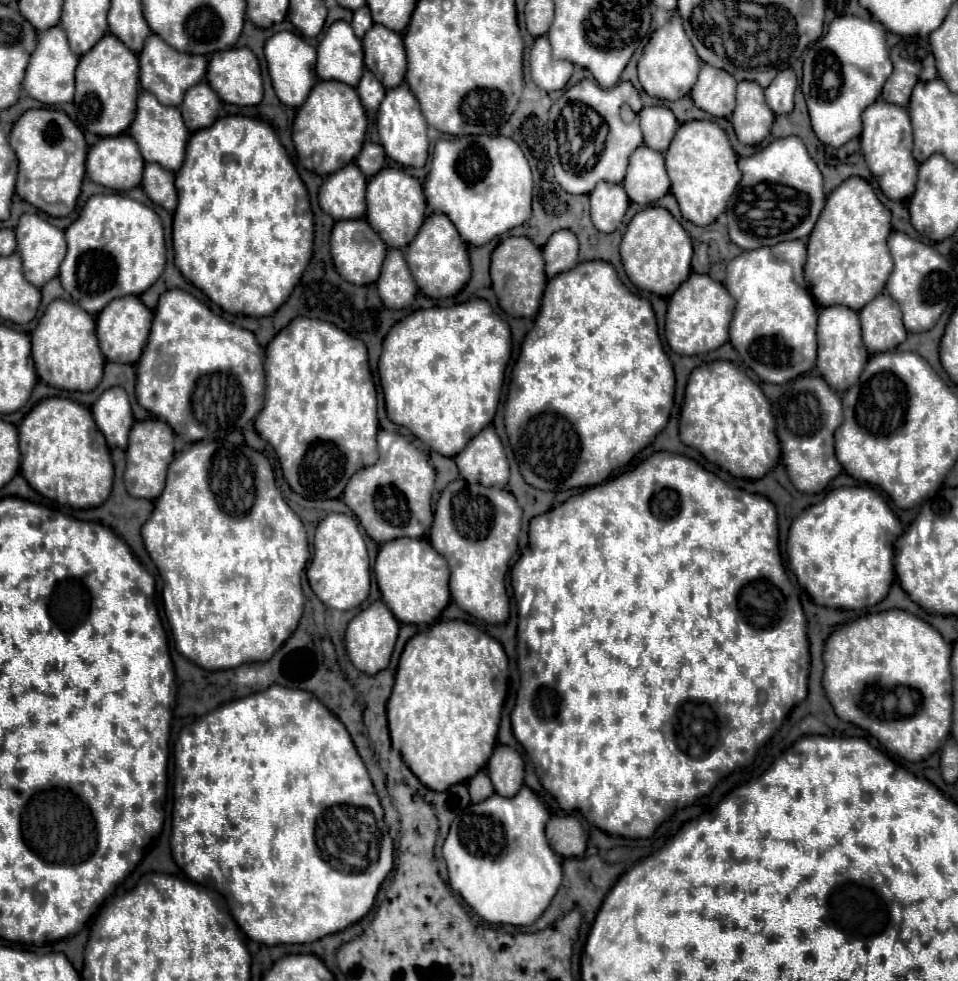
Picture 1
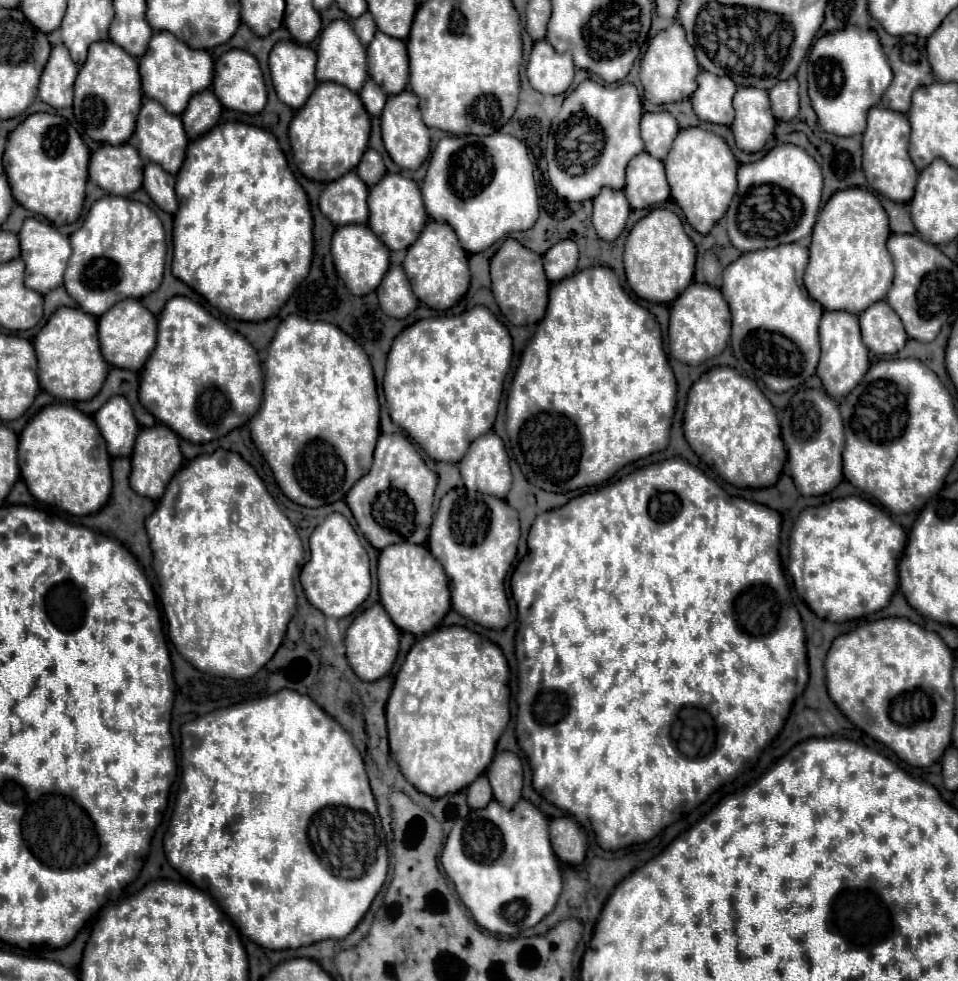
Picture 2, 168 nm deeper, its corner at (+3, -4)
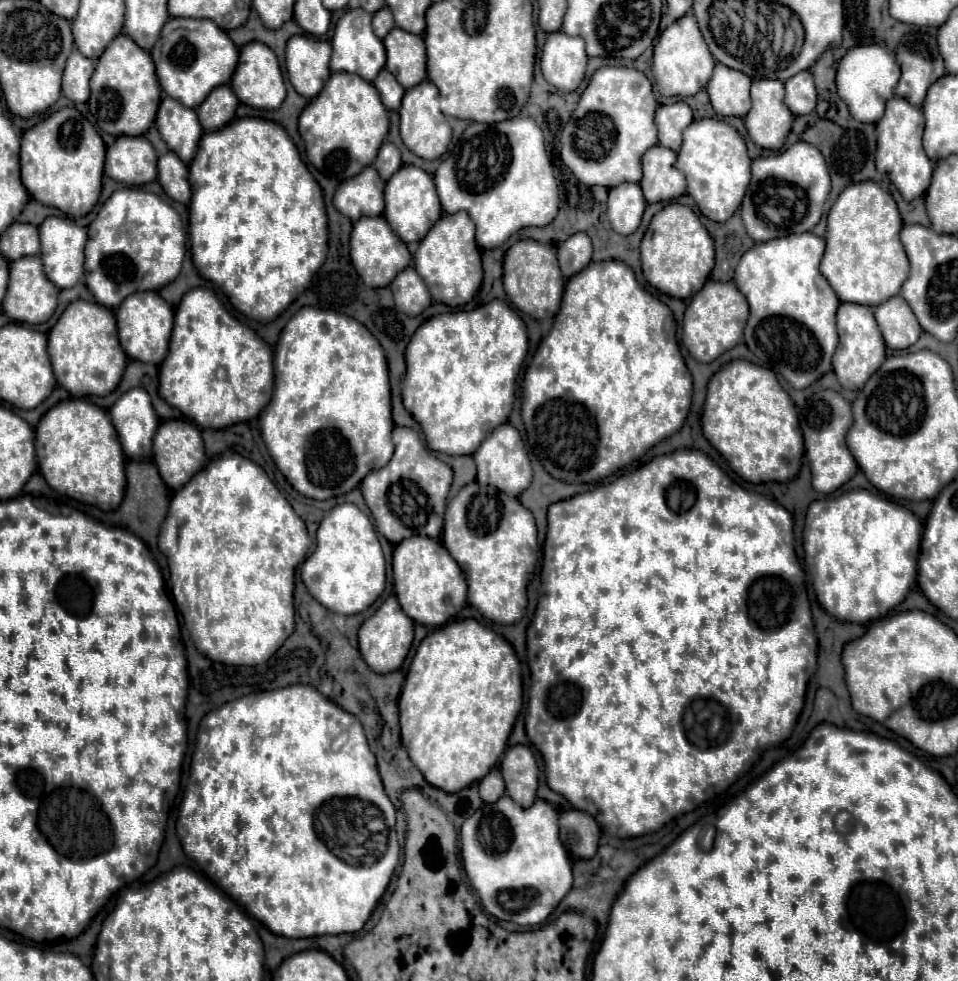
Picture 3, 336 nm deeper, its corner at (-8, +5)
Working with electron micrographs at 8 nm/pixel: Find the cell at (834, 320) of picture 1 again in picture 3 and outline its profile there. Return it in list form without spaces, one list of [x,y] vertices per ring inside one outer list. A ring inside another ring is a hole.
[[[840,303],[838,315],[836,315],[836,325],[838,325],[840,341],[838,341],[834,359],[832,359],[834,373],[844,389],[862,389],[866,379],[870,379],[870,375],[874,375],[874,371],[878,371],[878,367],[882,365],[882,361],[886,357],[886,345],[878,331],[874,313],[866,305]]]

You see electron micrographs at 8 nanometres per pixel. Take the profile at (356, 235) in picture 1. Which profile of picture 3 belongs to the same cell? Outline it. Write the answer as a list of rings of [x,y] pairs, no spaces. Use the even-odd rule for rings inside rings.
[[[362,217],[354,223],[354,229],[350,233],[350,261],[366,287],[376,289],[390,285],[394,275],[410,263],[410,253],[406,243],[402,243],[402,239],[390,231],[390,225],[384,217]]]

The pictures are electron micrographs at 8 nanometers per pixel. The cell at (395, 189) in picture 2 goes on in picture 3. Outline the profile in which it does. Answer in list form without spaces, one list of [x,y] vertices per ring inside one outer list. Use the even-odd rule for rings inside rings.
[[[402,165],[386,183],[386,191],[384,191],[384,201],[386,201],[386,209],[384,209],[384,217],[390,223],[392,231],[404,241],[420,241],[430,227],[440,219],[442,209],[440,209],[440,201],[436,195],[436,187],[432,181],[432,175],[428,175],[424,169],[414,167],[414,165]]]

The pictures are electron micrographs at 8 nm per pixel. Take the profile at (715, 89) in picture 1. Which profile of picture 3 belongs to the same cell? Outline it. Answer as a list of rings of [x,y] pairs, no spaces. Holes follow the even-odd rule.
[[[716,63],[706,91],[718,115],[744,117],[750,111],[750,85],[752,79],[742,75],[742,71],[734,71],[730,67],[722,67],[722,63]]]

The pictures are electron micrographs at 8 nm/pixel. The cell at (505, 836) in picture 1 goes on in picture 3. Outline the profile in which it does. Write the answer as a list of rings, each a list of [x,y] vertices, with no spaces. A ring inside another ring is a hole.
[[[508,795],[498,799],[498,803],[482,805],[462,825],[460,843],[464,871],[472,887],[480,895],[484,909],[496,919],[512,921],[518,925],[538,925],[554,911],[554,907],[572,889],[570,857],[568,851],[562,847],[562,841],[558,839],[558,813],[544,799],[536,799],[534,805],[528,809],[518,807]]]

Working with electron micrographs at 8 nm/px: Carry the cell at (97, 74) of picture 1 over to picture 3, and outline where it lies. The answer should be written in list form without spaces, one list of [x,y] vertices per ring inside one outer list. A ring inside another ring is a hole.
[[[118,35],[100,55],[90,79],[90,113],[102,131],[110,135],[144,135],[154,123],[162,91],[154,73],[152,57],[142,51],[128,35]]]

